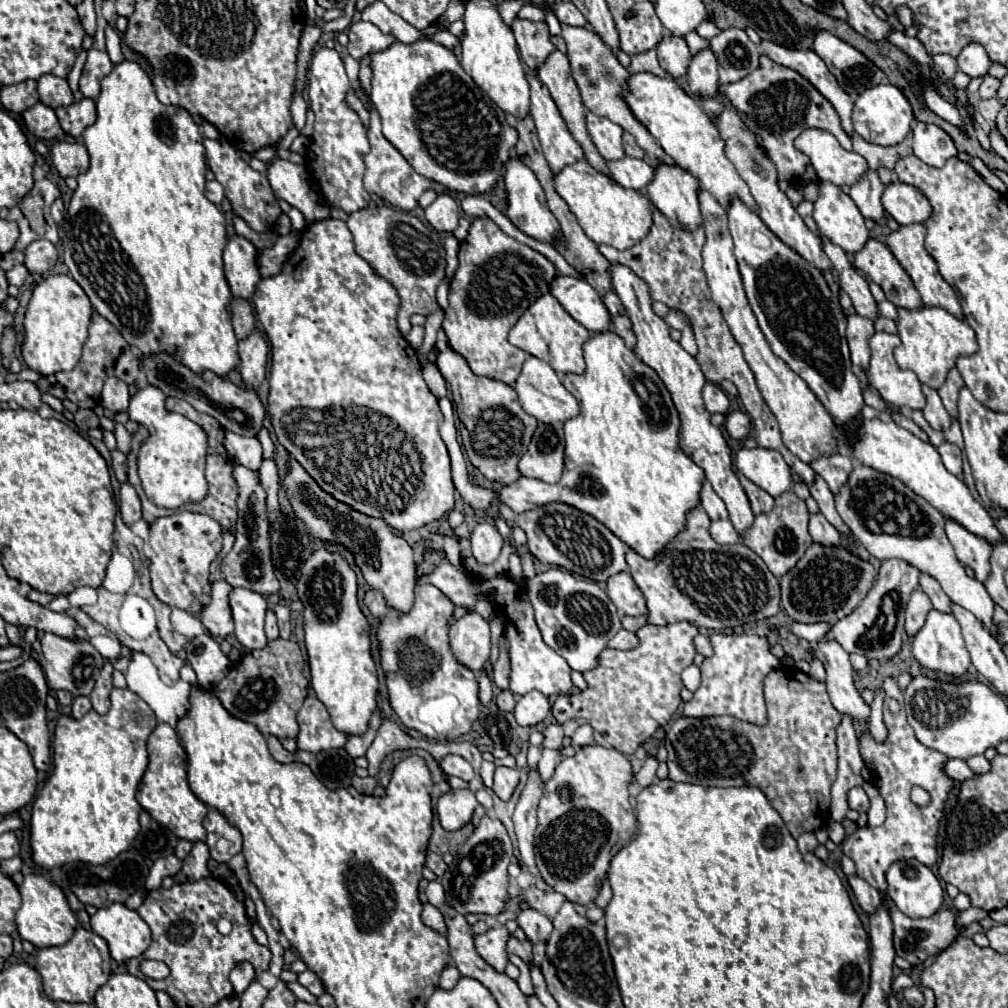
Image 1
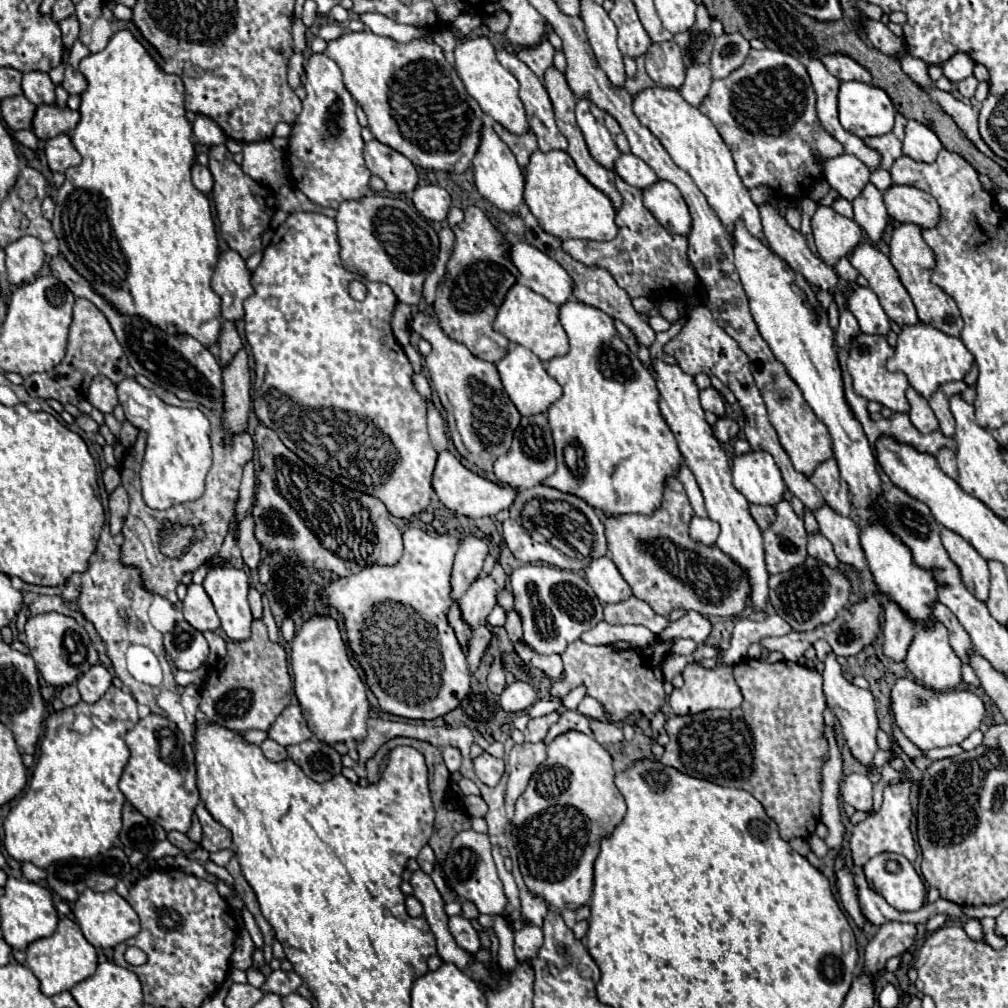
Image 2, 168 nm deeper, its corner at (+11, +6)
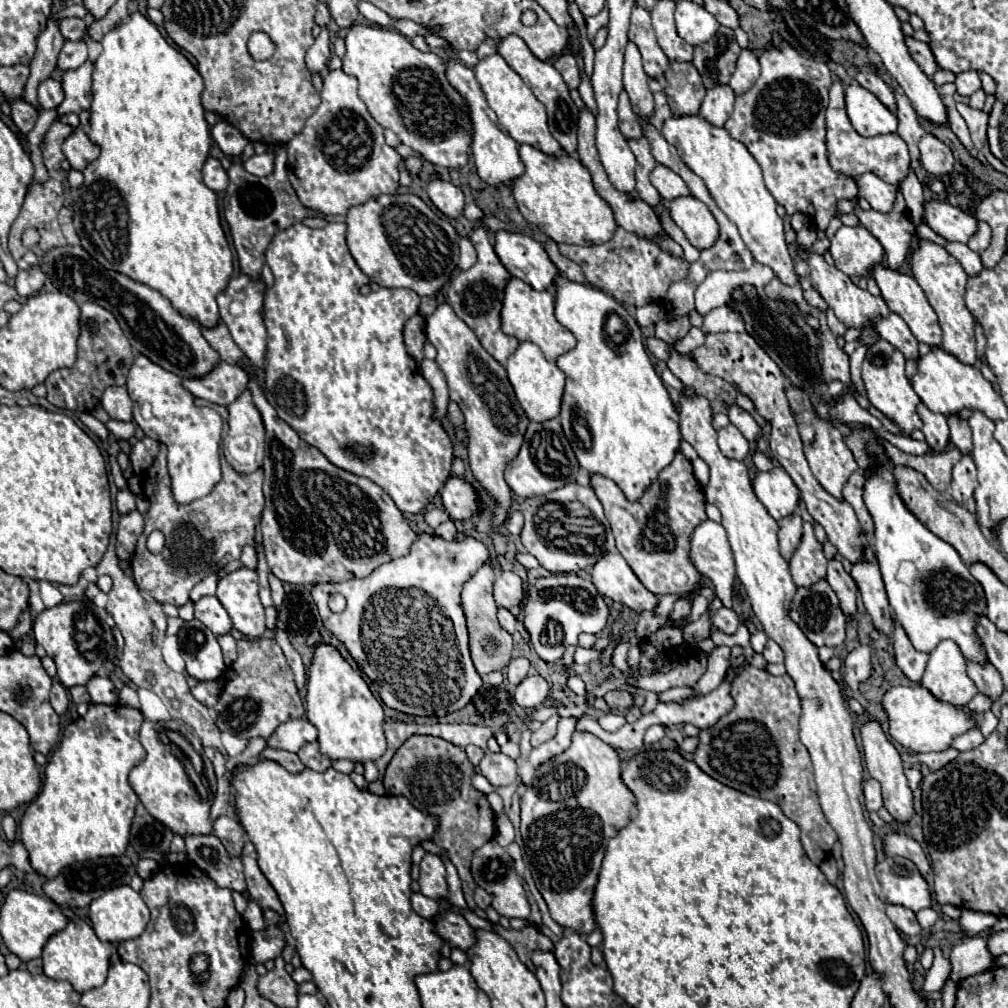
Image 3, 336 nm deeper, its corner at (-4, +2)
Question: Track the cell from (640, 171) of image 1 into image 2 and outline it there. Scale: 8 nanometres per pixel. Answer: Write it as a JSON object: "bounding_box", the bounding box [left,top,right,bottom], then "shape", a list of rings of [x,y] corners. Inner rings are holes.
{"bounding_box":[613,153,659,189],"shape":[[[627,153],[627,155],[621,155],[617,161],[615,161],[615,167],[613,171],[629,185],[637,187],[637,189],[645,189],[649,185],[653,185],[659,177],[653,173],[653,169],[641,161],[639,157],[635,157],[633,153]]]}

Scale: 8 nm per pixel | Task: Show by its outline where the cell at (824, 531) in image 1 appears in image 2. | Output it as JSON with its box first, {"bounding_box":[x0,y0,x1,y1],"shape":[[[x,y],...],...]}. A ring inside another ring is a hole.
{"bounding_box":[807,531,839,567],"shape":[[[815,531],[815,533],[807,535],[807,553],[813,555],[815,559],[821,559],[821,561],[829,563],[831,567],[839,565],[839,559],[833,553],[833,545],[829,543],[829,539],[821,531]]]}

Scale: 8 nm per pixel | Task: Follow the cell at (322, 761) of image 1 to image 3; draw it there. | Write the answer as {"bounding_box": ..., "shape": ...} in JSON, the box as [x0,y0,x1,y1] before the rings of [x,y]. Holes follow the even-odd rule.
{"bounding_box":[298,743,332,773],"shape":[[[306,743],[306,745],[298,751],[298,757],[300,757],[300,761],[302,761],[308,769],[320,771],[320,773],[326,771],[326,769],[332,765],[332,761],[330,761],[328,757],[320,755],[318,743]]]}

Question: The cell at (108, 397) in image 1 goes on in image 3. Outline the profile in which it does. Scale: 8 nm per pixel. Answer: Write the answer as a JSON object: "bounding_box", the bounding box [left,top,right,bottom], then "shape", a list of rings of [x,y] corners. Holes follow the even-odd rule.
{"bounding_box":[100,387,132,421],"shape":[[[108,387],[100,399],[102,409],[116,421],[132,421],[132,399],[126,387]]]}

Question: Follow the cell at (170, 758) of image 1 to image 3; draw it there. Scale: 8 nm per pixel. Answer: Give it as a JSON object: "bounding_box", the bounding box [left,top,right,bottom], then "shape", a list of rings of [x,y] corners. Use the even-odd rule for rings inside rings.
{"bounding_box":[128,721,216,835],"shape":[[[144,721],[140,743],[146,751],[146,759],[130,771],[128,781],[146,811],[176,835],[210,835],[210,807],[216,797],[216,777],[200,739],[188,733],[180,721]]]}

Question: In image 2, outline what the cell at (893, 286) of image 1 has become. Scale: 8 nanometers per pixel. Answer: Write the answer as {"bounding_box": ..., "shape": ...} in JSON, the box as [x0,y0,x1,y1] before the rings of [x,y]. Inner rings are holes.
{"bounding_box":[849,243,919,325],"shape":[[[859,243],[849,255],[849,261],[869,281],[869,289],[879,297],[889,319],[893,319],[897,325],[919,321],[913,301],[899,281],[895,267],[873,243]]]}

